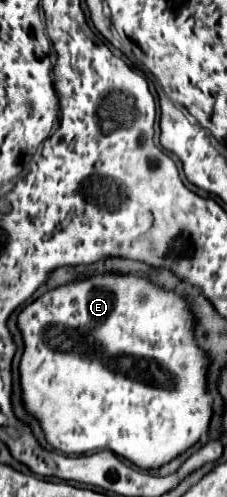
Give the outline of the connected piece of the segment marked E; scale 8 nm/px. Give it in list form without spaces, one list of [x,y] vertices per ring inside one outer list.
[[[103,274],[103,276],[91,276],[77,284],[67,284],[55,290],[45,292],[41,298],[37,298],[33,304],[25,306],[19,314],[19,328],[25,342],[25,352],[21,358],[21,388],[23,388],[23,400],[27,410],[41,422],[41,428],[47,436],[47,442],[65,452],[65,454],[85,454],[85,452],[97,452],[97,450],[111,450],[139,468],[151,470],[167,464],[187,448],[191,448],[201,434],[207,430],[211,420],[211,398],[205,392],[205,372],[209,358],[207,354],[195,344],[193,338],[193,316],[187,310],[187,302],[175,294],[167,292],[155,284],[149,284],[145,278],[137,276],[117,276],[117,274]]]

